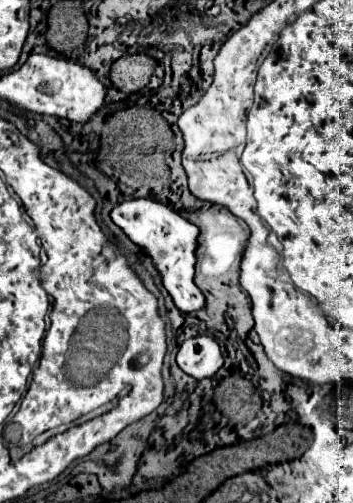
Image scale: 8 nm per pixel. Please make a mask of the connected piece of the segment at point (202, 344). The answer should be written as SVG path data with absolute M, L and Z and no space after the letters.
M207 335L185 340L177 353L176 361L191 377L213 377L223 367L223 353L215 340Z

